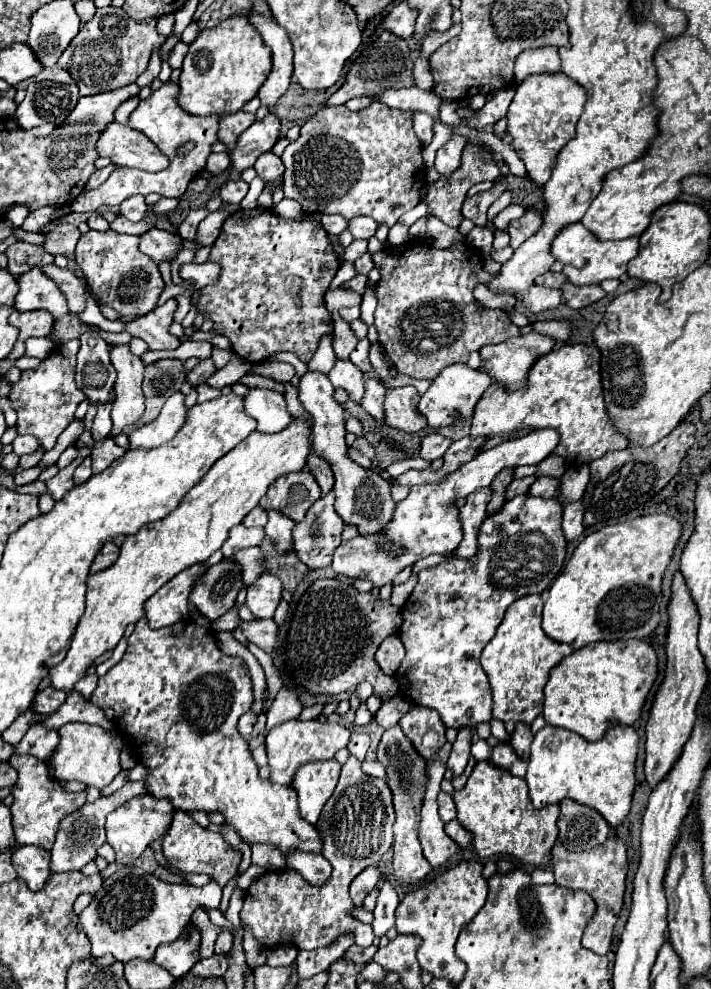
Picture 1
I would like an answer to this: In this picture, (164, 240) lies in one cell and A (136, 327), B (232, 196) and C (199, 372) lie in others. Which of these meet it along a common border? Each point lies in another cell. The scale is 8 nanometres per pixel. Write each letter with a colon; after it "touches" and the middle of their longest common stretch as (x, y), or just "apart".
A: apart
B: apart
C: apart

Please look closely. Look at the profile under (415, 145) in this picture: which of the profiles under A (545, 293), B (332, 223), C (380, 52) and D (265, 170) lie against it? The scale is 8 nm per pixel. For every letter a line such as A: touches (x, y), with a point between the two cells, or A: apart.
A: apart
B: touches (334, 213)
C: touches (334, 105)
D: touches (283, 165)

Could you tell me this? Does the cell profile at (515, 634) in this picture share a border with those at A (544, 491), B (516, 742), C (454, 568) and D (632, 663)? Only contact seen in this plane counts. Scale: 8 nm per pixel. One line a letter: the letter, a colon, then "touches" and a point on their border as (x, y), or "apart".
A: apart
B: touches (520, 724)
C: touches (490, 639)
D: touches (547, 680)

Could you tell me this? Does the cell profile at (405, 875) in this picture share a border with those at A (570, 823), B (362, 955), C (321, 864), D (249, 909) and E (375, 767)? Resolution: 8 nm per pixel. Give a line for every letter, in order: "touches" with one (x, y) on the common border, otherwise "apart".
A: apart
B: apart
C: apart
D: touches (393, 809)
E: touches (384, 767)

